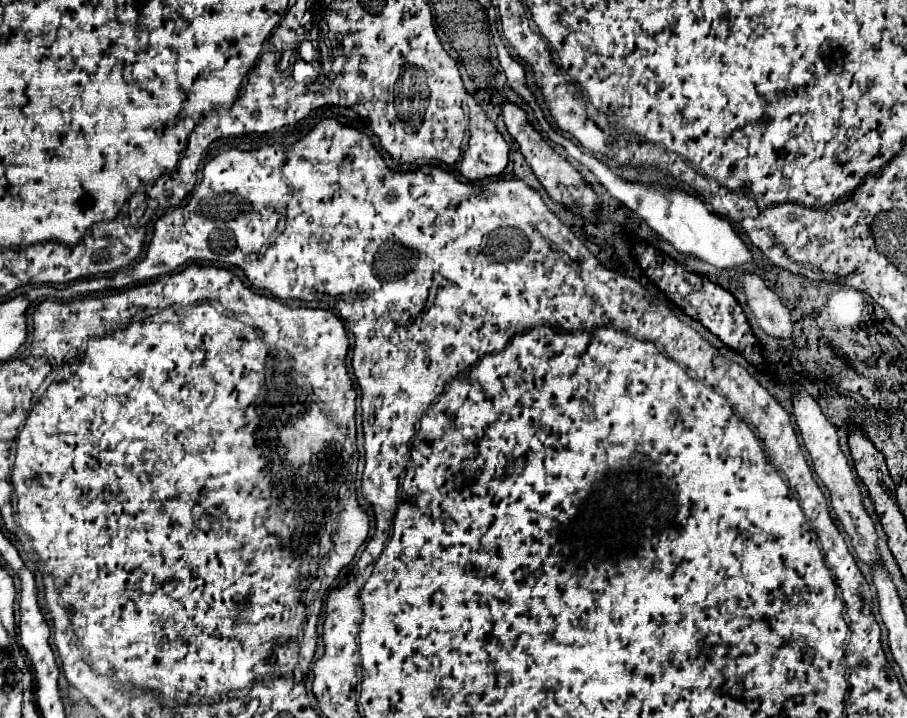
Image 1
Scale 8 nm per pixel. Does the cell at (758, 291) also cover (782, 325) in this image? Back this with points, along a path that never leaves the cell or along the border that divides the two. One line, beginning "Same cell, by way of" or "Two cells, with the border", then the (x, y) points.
Same cell, by way of (771, 307)

